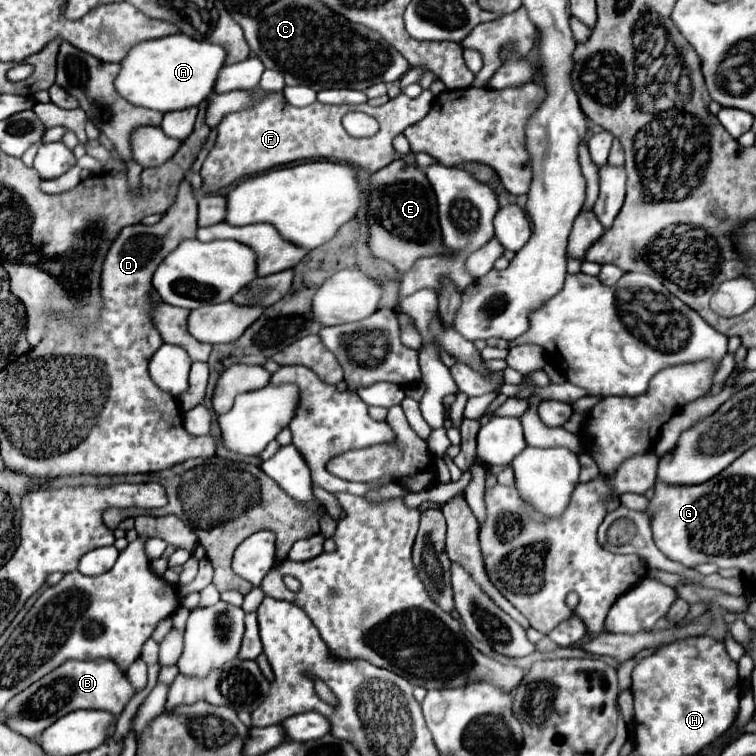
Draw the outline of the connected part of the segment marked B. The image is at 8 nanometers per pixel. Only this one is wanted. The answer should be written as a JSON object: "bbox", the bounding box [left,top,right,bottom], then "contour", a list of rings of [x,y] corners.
{"bbox":[7,660,135,740],"contour":[[[67,660],[7,702],[7,726],[33,740],[61,716],[79,708],[107,710],[119,716],[133,696],[135,690],[127,680],[127,672],[123,672],[113,660]]]}

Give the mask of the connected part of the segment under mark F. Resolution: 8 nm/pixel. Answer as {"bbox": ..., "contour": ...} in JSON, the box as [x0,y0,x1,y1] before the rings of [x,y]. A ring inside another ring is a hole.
{"bbox":[201,90,435,192],"contour":[[[423,90],[419,98],[409,98],[407,94],[399,94],[391,98],[387,104],[373,108],[369,104],[361,106],[327,106],[313,102],[311,106],[297,108],[291,106],[285,96],[263,96],[255,106],[241,110],[241,112],[231,112],[223,116],[223,120],[217,126],[217,140],[211,152],[207,154],[203,168],[201,168],[201,178],[203,178],[203,192],[219,192],[213,188],[227,188],[245,176],[261,174],[265,170],[285,166],[295,160],[307,160],[307,158],[325,158],[331,162],[347,162],[353,164],[361,170],[377,172],[385,168],[389,162],[397,158],[397,152],[393,150],[393,138],[401,134],[407,126],[419,122],[423,116],[427,116],[431,108],[431,100],[435,96],[431,90]],[[349,110],[359,110],[365,112],[379,122],[379,132],[371,138],[353,138],[345,132],[341,126],[341,118]]]}

